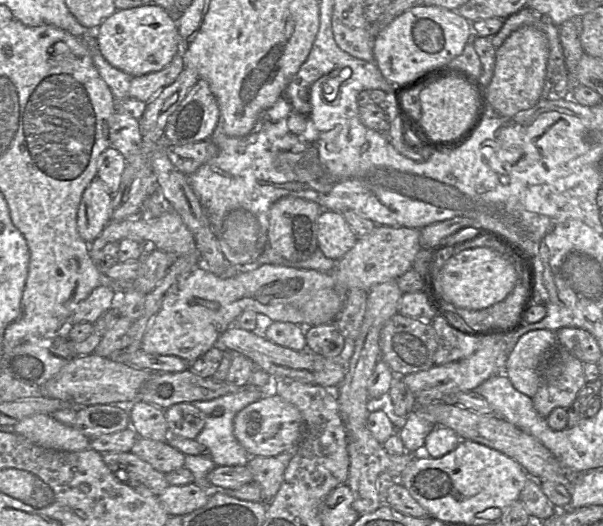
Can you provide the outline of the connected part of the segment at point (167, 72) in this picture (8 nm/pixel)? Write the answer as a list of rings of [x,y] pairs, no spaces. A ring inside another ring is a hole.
[[[182,52],[161,70],[131,79],[128,97],[147,103],[164,87],[173,83],[185,68]]]

